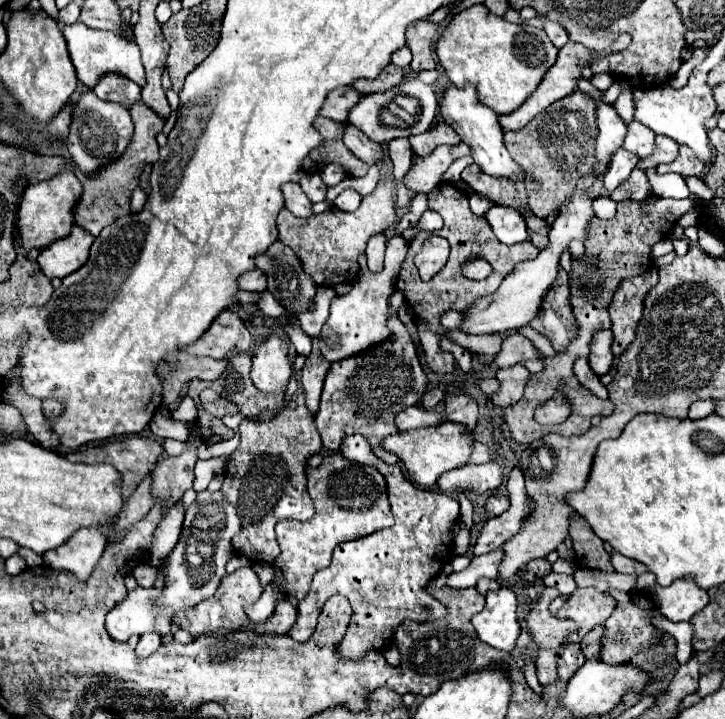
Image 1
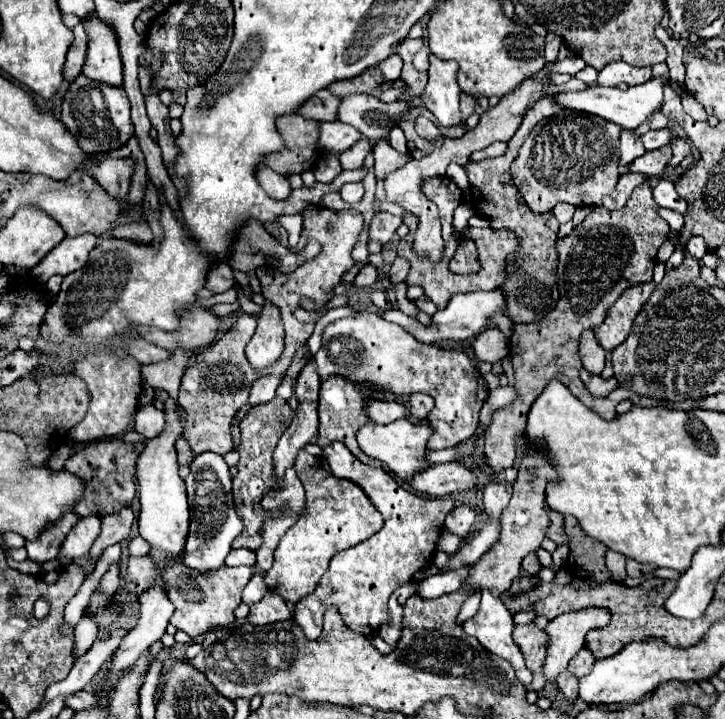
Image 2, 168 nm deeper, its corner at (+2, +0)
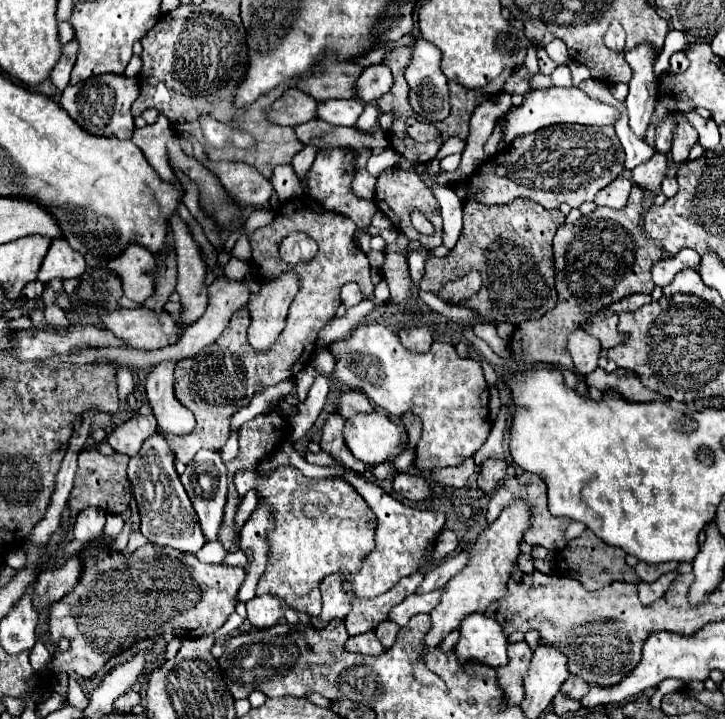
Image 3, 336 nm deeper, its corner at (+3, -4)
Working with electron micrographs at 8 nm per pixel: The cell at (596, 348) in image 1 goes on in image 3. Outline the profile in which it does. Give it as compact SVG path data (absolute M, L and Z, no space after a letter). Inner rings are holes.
M578 328L576 332L572 332L568 336L568 352L574 360L576 372L586 376L598 368L598 358L600 358L602 348L594 336L590 336L582 328Z

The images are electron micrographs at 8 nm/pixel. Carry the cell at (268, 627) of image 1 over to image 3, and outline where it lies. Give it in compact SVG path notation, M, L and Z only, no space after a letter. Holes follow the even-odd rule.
M254 596L252 600L246 602L246 610L250 624L258 628L274 626L284 616L282 602L276 596Z

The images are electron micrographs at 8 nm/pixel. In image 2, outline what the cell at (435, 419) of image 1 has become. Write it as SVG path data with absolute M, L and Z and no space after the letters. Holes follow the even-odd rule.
M367 400L365 402L365 414L371 422L377 424L389 424L399 418L405 418L407 408L399 402L383 402L383 400Z

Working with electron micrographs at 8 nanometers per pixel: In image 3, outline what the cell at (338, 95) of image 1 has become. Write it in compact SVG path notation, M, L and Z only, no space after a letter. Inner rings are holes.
M288 88L270 108L268 118L272 122L296 122L304 124L316 118L318 110L318 100L314 100L310 94L298 90L298 88Z

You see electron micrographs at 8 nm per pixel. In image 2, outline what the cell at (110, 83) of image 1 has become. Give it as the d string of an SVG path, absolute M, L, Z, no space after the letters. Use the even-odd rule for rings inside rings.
M97 14L87 16L87 20L83 20L83 26L89 36L83 74L91 80L99 80L111 86L121 86L123 64L115 30L107 22L103 22Z

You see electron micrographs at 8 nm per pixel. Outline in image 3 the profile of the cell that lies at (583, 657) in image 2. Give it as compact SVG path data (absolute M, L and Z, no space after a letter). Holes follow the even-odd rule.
M574 674L562 684L562 692L568 694L570 698L576 698L576 700L580 700L588 690L590 690L590 686L586 684L586 680L582 680L580 676L574 676Z

